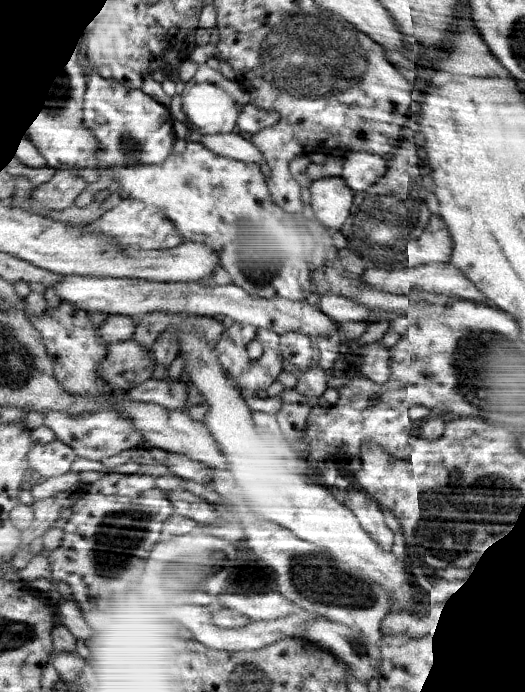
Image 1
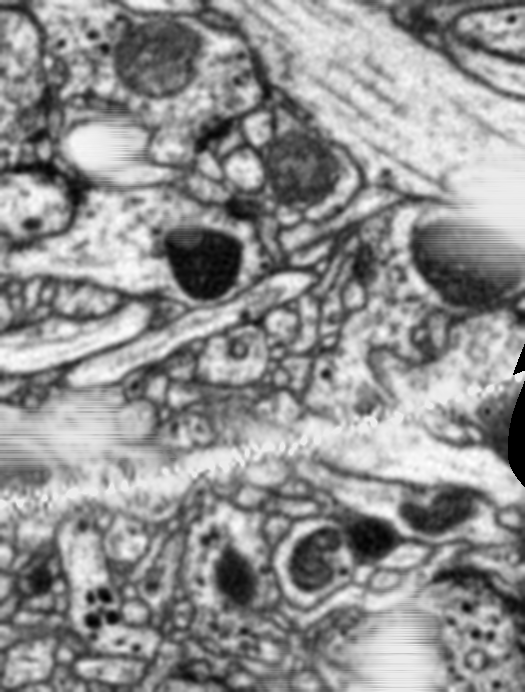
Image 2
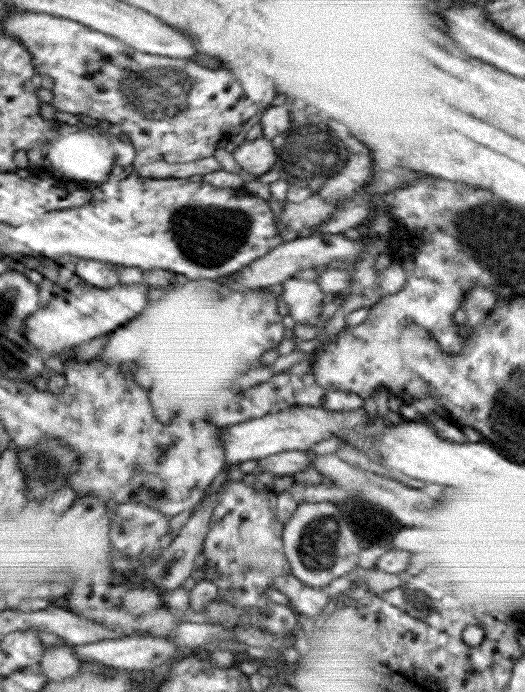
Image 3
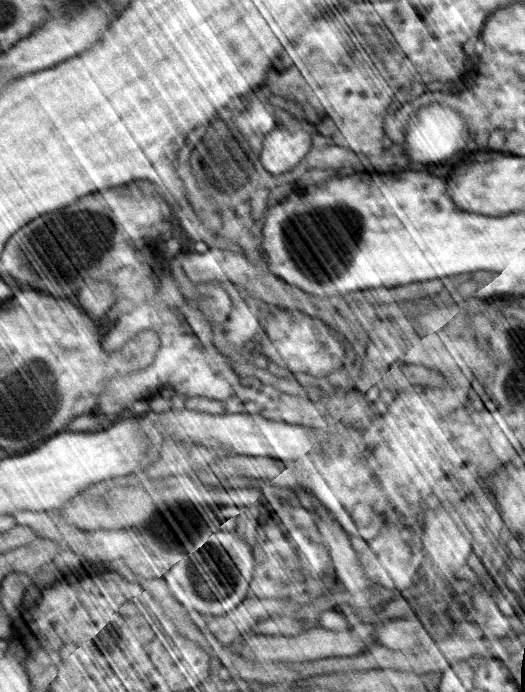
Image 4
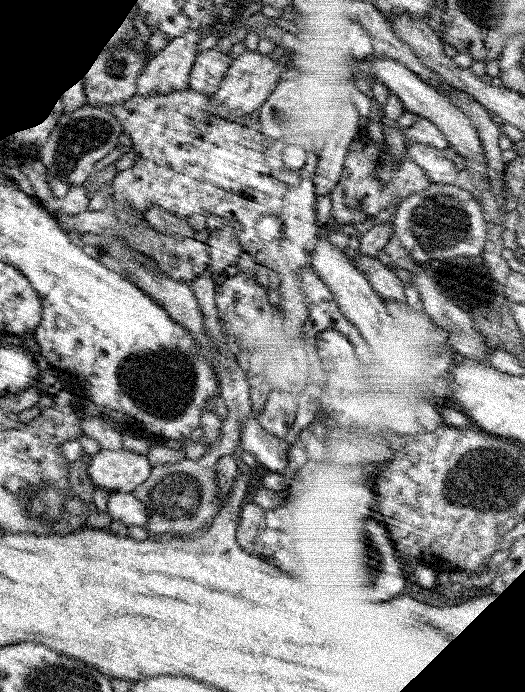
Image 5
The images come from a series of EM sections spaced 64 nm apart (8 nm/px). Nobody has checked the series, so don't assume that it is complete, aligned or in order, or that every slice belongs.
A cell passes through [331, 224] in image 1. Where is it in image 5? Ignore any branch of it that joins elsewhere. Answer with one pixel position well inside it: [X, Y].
[122, 470]

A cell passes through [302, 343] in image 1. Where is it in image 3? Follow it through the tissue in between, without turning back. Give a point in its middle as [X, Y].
[302, 295]

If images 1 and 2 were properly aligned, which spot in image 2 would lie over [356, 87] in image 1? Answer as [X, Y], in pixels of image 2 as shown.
[208, 63]

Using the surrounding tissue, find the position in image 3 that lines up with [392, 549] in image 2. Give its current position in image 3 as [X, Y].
[393, 535]

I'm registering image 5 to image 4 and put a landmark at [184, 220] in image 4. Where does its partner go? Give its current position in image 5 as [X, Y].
[242, 490]

